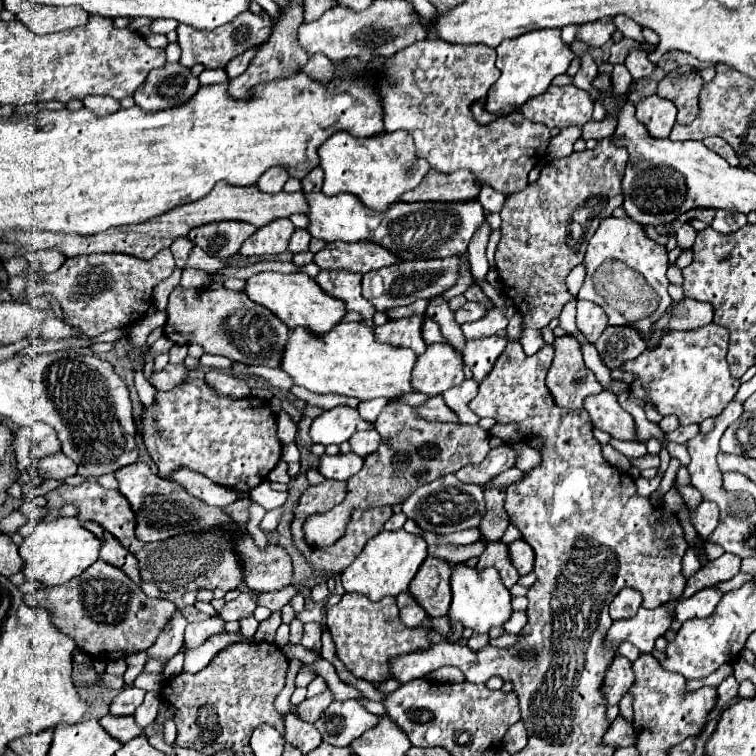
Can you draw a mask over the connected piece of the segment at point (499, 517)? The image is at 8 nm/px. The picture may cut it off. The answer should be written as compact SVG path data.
M487 488L485 490L485 502L487 502L487 516L483 518L483 524L479 526L483 538L487 540L501 540L503 532L507 530L509 526L509 516L503 508L503 496L505 496L505 490L499 490L499 488Z

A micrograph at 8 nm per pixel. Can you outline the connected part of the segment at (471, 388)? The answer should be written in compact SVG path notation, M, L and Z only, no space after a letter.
M465 380L461 386L443 392L443 400L457 414L459 424L477 424L479 422L479 416L475 416L467 406L473 400L473 396L477 394L477 388L479 384L475 380Z

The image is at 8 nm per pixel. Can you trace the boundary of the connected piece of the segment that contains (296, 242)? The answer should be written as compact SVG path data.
M295 230L291 240L289 240L289 252L307 252L309 250L309 242L311 242L311 236L307 230Z

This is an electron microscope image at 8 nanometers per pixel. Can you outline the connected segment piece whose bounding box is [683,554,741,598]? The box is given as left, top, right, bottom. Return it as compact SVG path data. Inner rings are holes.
M723 554L721 558L707 562L703 568L699 568L699 572L697 572L693 578L687 580L683 598L689 598L689 596L693 596L695 592L699 592L699 590L703 590L703 588L709 588L709 586L713 586L713 584L717 584L717 582L731 580L739 570L741 570L741 560L739 560L739 556Z

